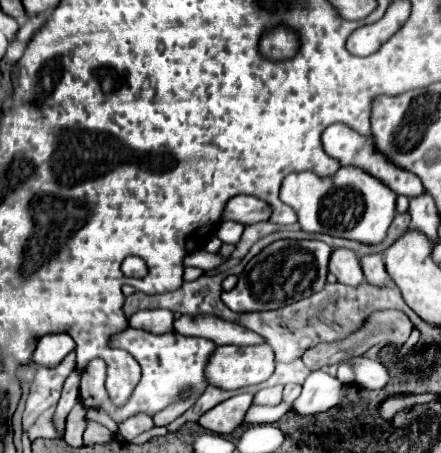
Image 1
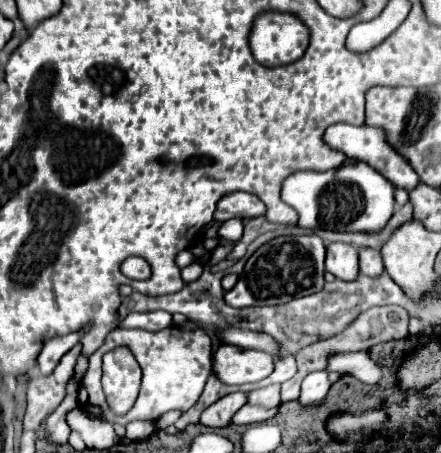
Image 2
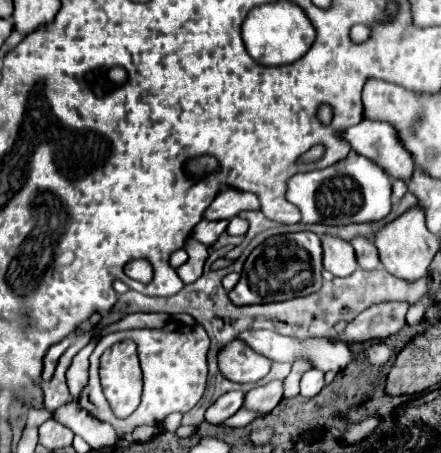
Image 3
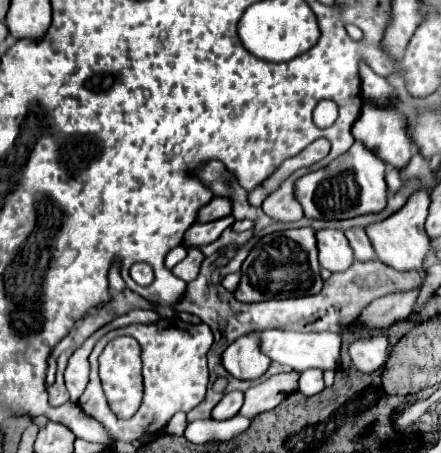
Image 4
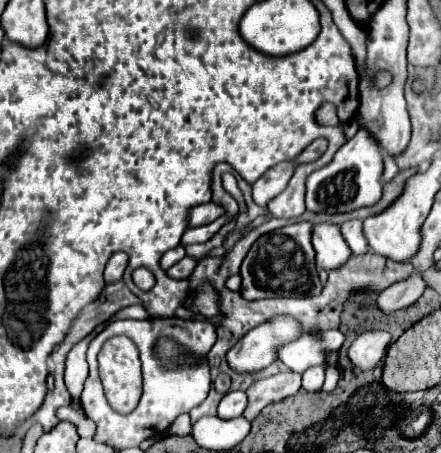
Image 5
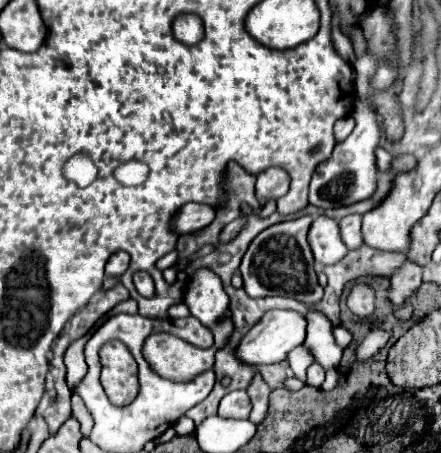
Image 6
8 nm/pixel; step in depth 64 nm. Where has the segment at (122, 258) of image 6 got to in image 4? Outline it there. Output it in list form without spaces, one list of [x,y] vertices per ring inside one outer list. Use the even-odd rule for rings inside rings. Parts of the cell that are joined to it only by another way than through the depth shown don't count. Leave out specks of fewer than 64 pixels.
[[[112,264],[112,266],[110,266],[108,284],[110,284],[110,288],[114,288],[114,290],[124,290],[124,280],[122,280],[122,276],[120,276],[120,266],[118,266],[118,264]]]

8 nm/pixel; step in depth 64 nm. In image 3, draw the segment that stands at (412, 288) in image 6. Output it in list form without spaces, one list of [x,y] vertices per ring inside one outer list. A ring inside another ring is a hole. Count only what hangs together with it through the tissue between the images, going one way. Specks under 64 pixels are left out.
[[[382,302],[360,312],[338,340],[346,344],[363,344],[370,341],[384,340],[396,334],[406,324],[408,302]]]

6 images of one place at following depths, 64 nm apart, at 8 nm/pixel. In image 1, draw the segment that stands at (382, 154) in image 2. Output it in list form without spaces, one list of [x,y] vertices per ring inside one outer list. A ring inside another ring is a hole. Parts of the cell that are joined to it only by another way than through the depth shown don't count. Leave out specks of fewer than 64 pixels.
[[[332,124],[324,130],[322,134],[322,144],[324,144],[324,150],[326,154],[330,154],[332,158],[338,158],[340,164],[352,164],[352,166],[360,166],[364,168],[368,174],[376,176],[378,180],[382,180],[388,188],[392,188],[396,194],[404,194],[408,198],[412,196],[418,196],[424,192],[424,186],[420,184],[420,178],[416,178],[412,172],[396,166],[392,160],[388,160],[388,156],[384,156],[378,148],[376,148],[376,142],[374,142],[374,136],[364,136],[352,128],[348,128],[346,124]]]

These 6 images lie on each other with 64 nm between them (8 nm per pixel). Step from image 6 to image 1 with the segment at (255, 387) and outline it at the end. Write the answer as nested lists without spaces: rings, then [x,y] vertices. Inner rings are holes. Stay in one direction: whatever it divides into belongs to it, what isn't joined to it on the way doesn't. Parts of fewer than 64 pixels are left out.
[[[272,386],[258,390],[254,394],[254,404],[266,404],[266,406],[276,406],[282,400],[282,386]]]

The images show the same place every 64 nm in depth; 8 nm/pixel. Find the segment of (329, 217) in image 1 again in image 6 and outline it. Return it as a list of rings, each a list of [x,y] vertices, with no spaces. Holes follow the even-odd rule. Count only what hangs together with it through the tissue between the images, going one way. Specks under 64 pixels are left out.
[[[372,106],[366,108],[352,108],[352,118],[356,120],[356,128],[352,134],[336,144],[332,156],[326,162],[320,162],[310,180],[310,194],[308,202],[320,208],[338,208],[348,206],[358,200],[368,198],[376,190],[376,156],[374,150],[380,138],[380,122],[378,112]]]

